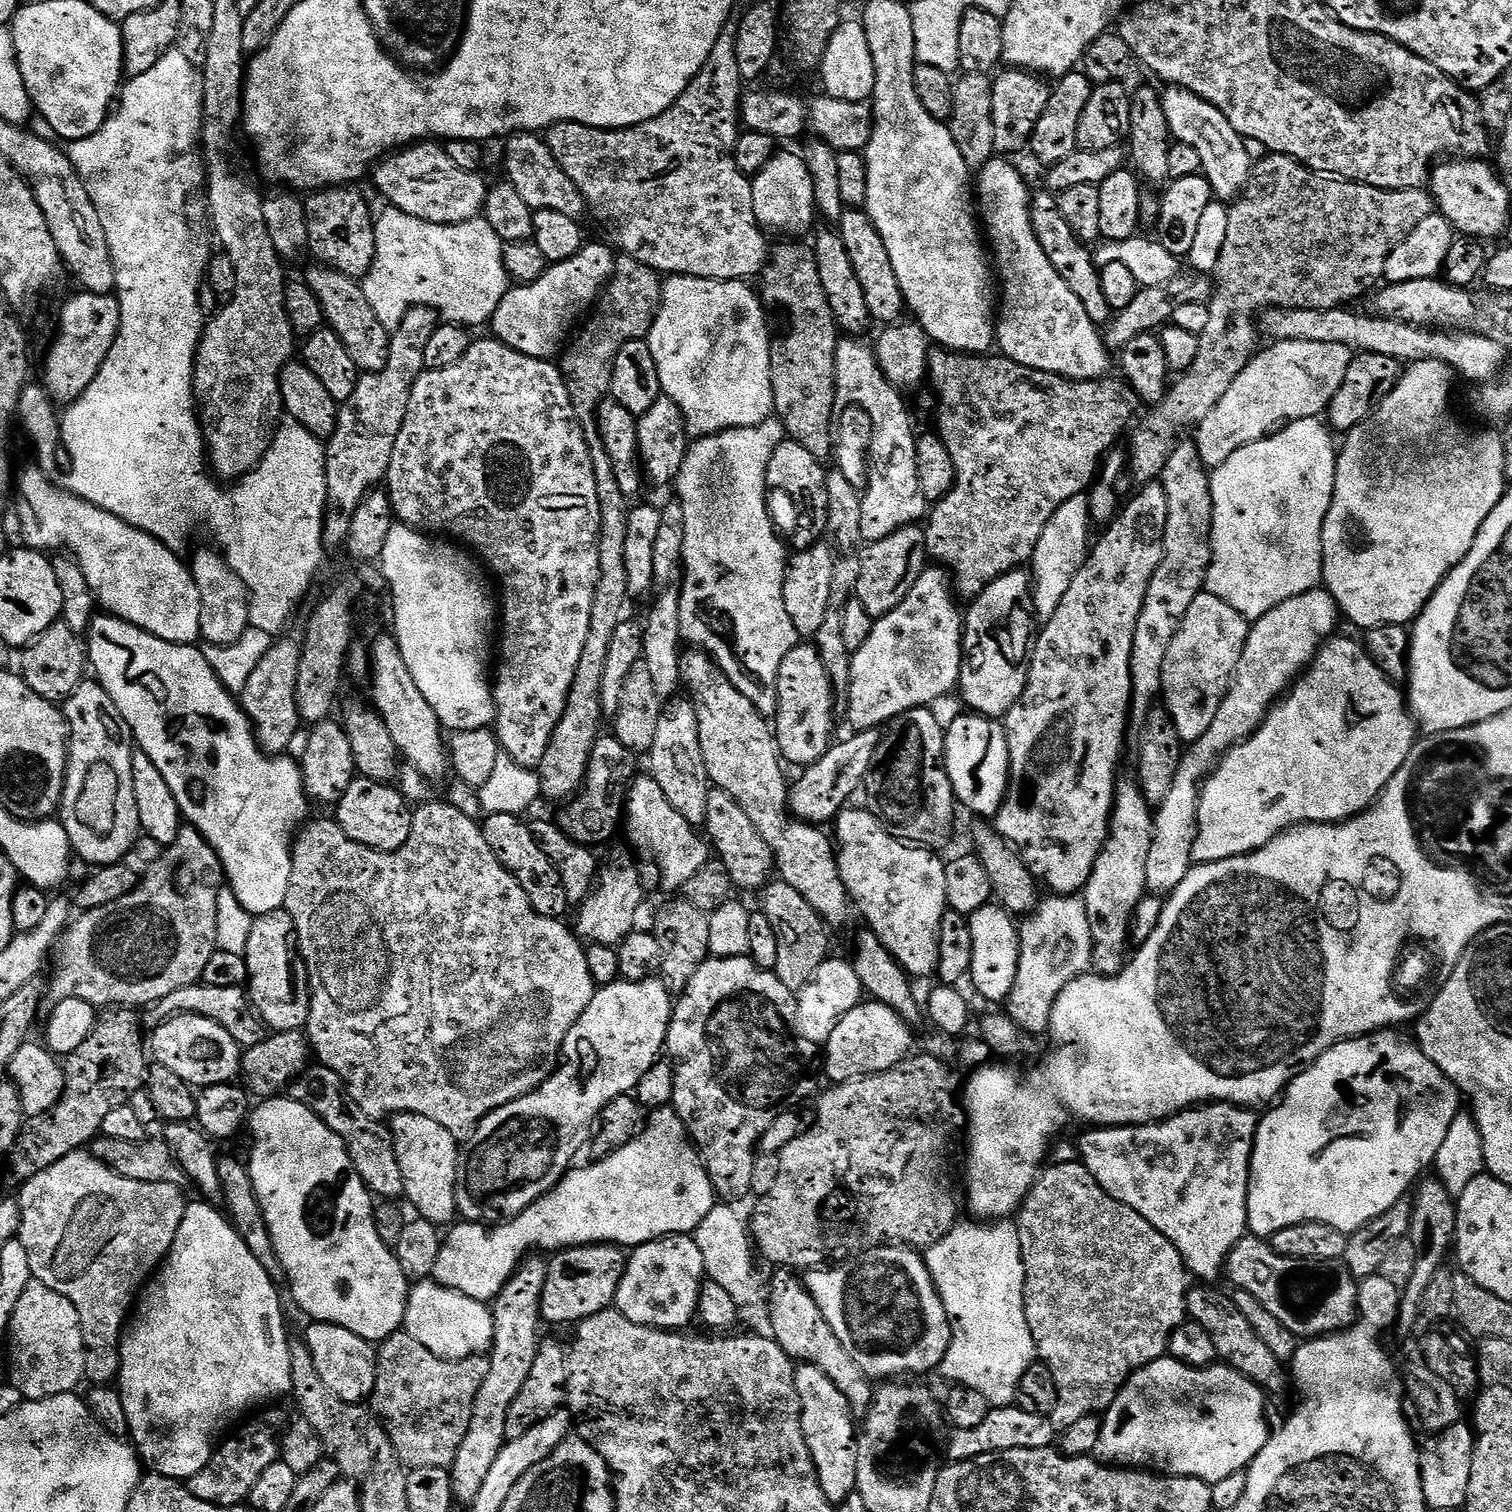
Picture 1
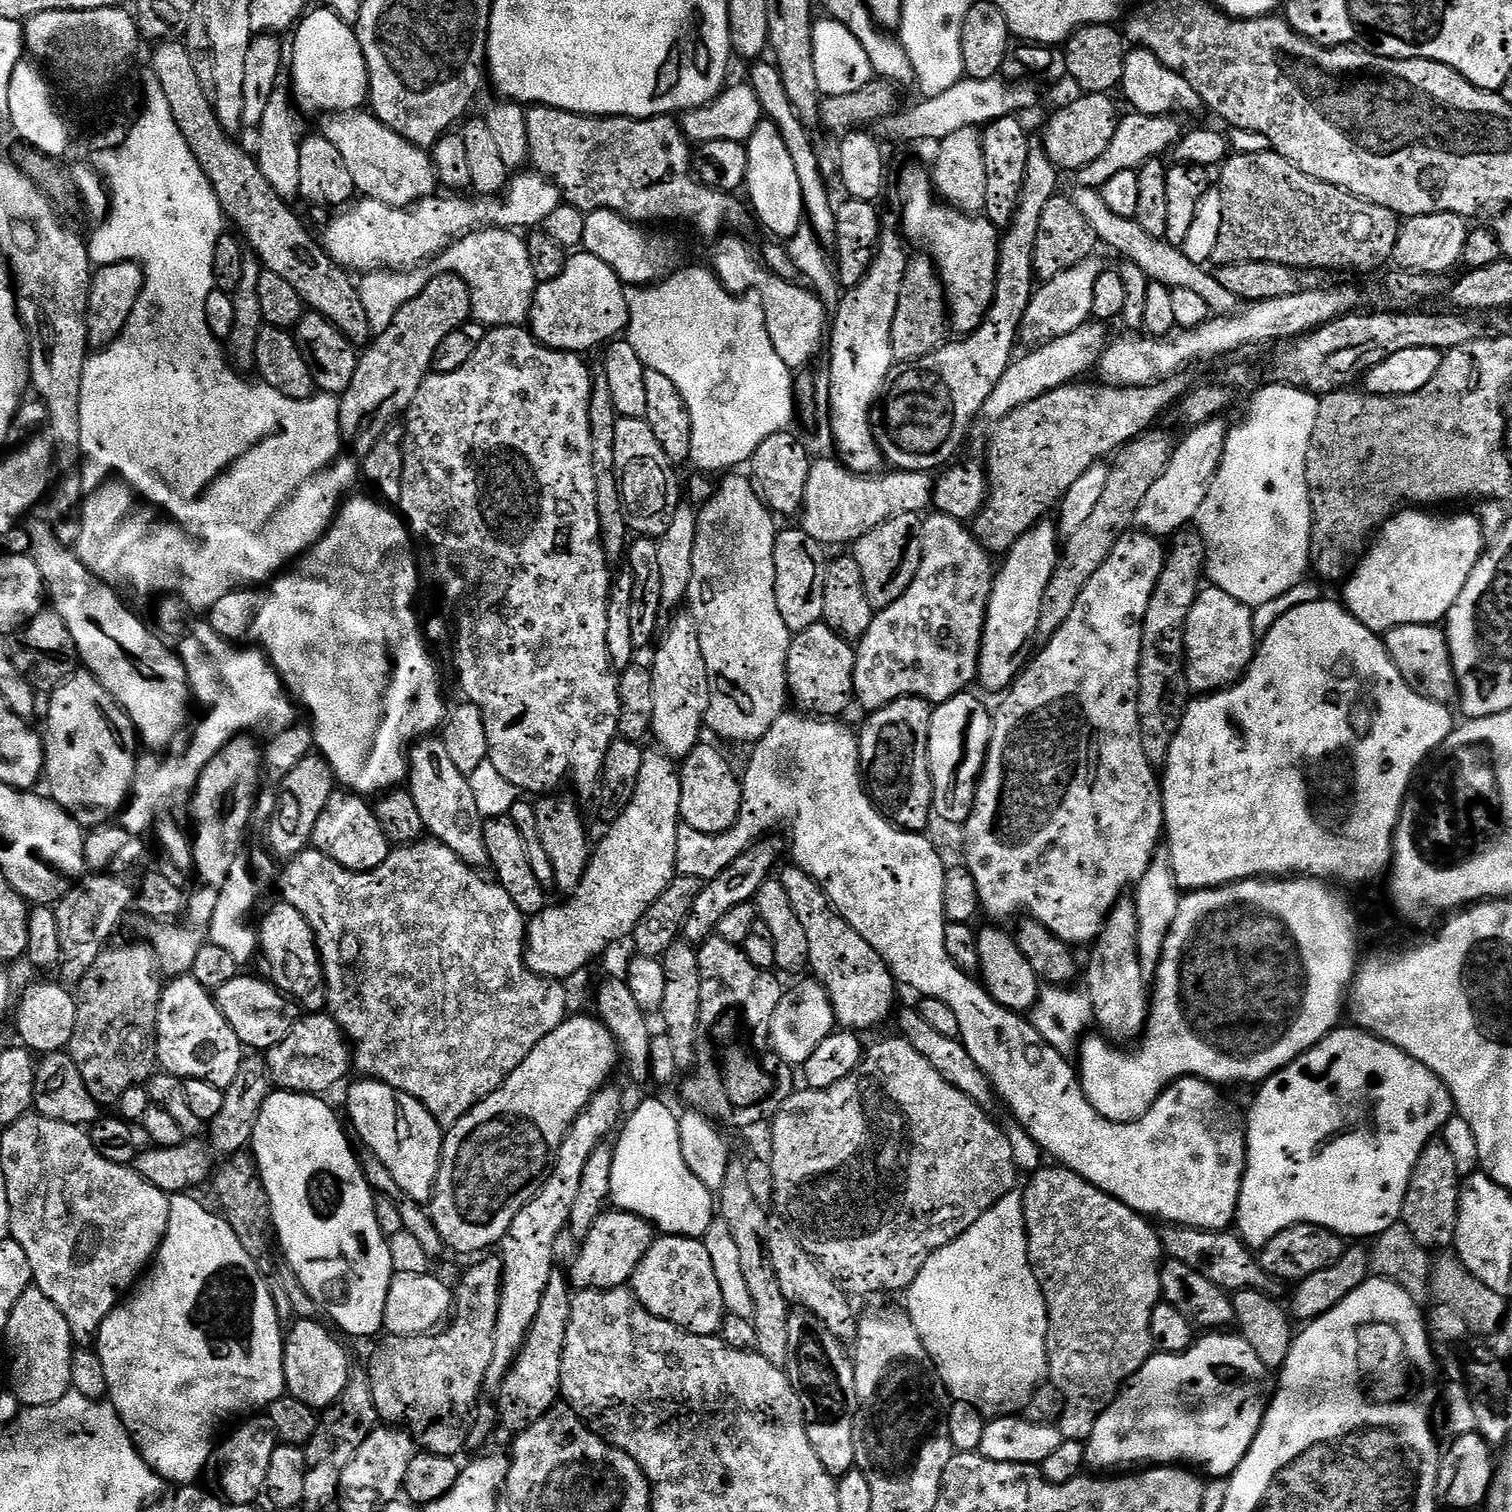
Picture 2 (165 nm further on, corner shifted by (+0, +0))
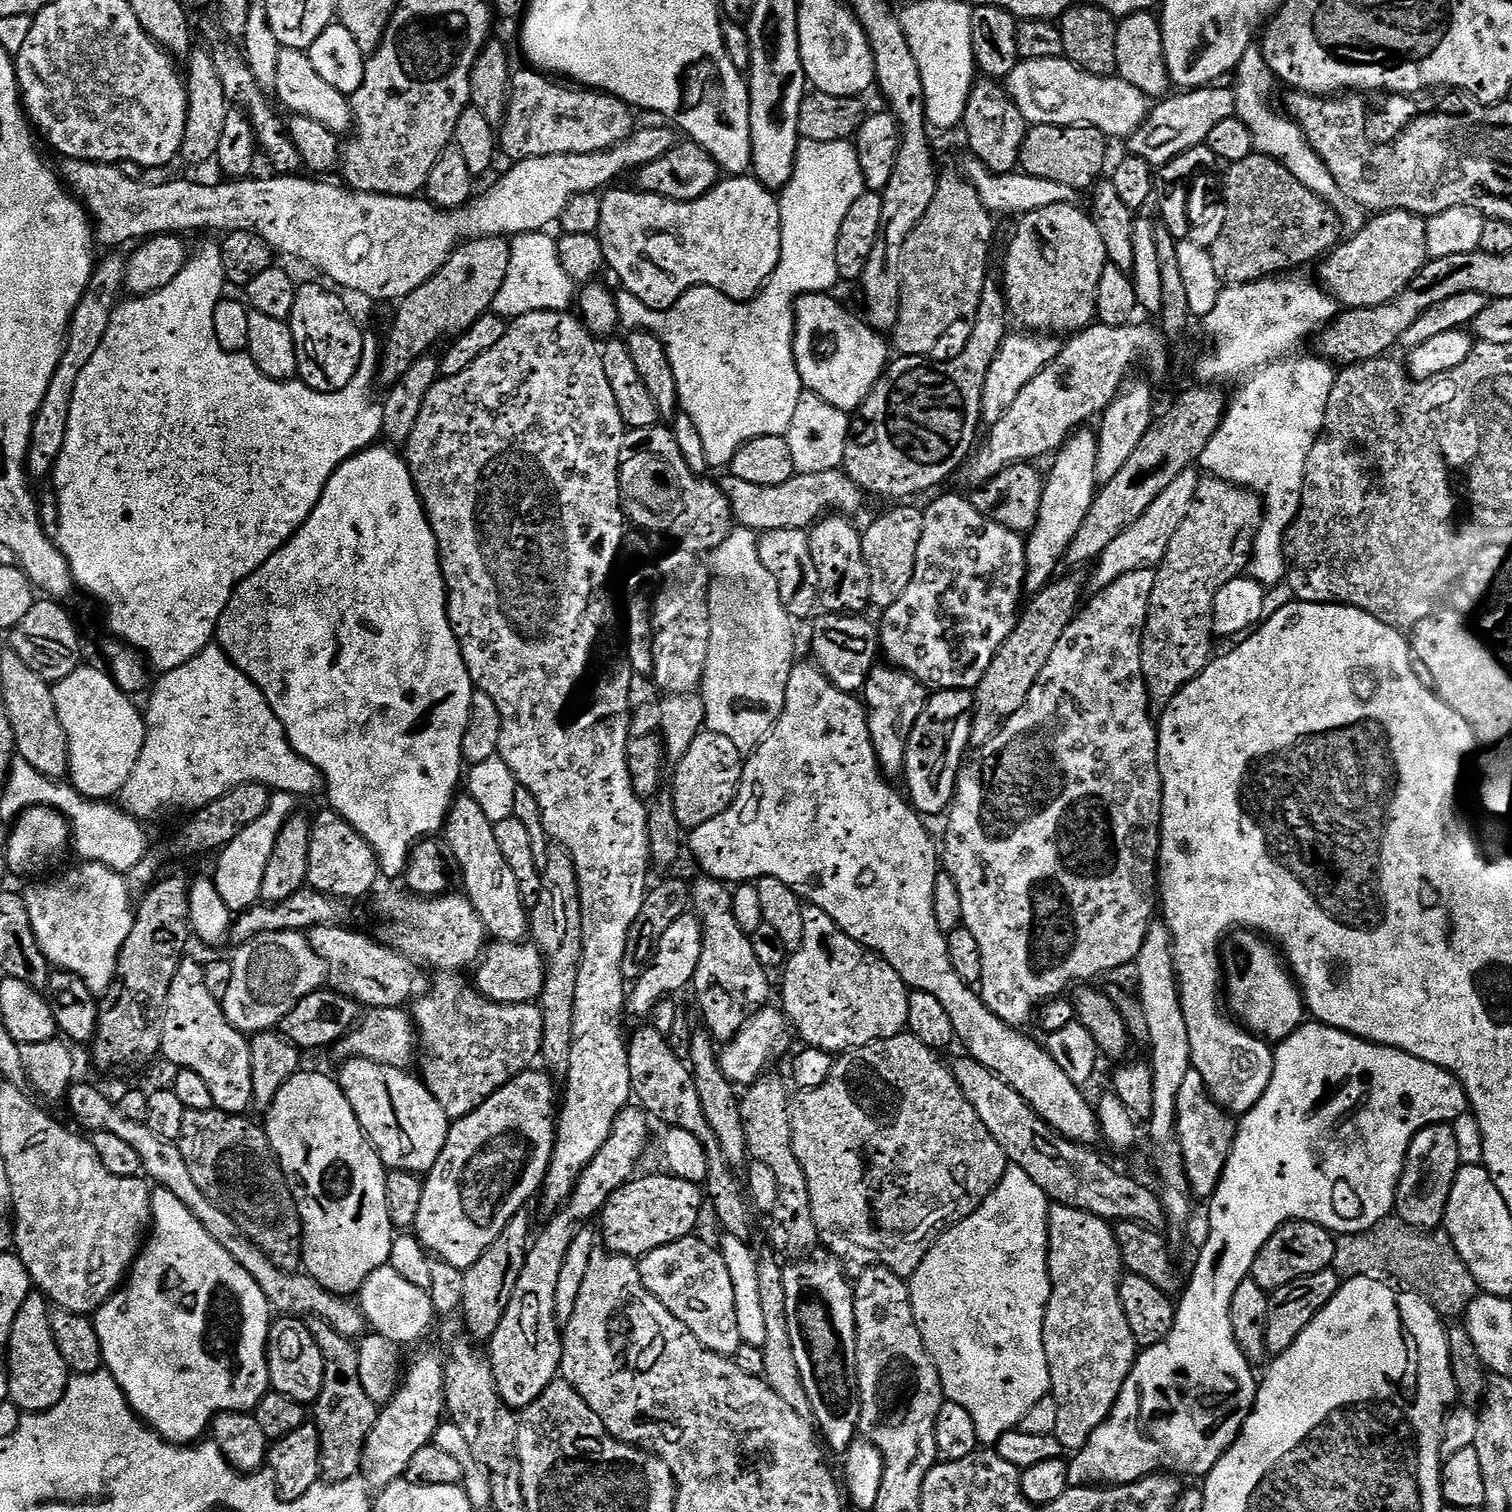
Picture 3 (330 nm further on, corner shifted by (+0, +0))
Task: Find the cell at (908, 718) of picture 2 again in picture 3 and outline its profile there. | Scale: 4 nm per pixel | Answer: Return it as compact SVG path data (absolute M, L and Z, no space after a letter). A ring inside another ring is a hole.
M877 666L868 674L862 689L862 700L868 713L868 729L876 760L885 777L903 777L906 734L913 729L929 698L927 687L899 668Z

